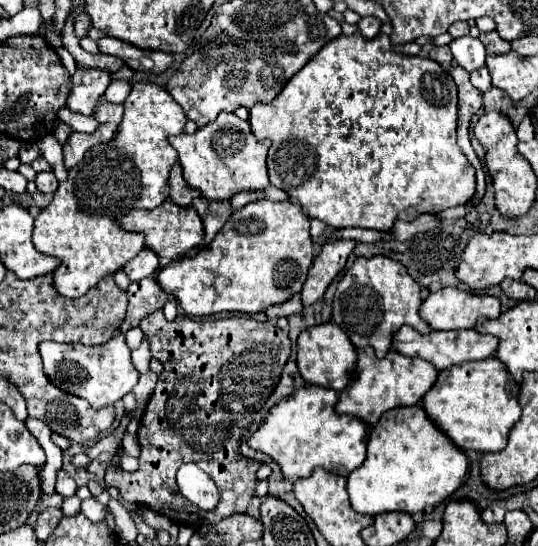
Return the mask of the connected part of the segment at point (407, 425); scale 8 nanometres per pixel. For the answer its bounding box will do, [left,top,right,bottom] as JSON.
[348,405,470,515]

